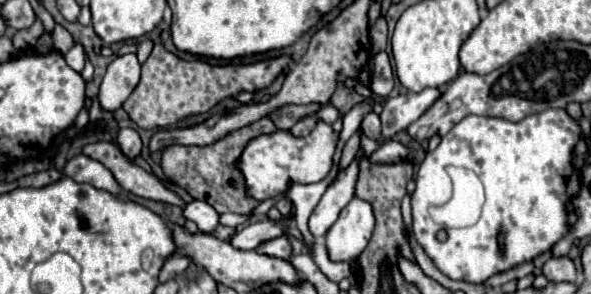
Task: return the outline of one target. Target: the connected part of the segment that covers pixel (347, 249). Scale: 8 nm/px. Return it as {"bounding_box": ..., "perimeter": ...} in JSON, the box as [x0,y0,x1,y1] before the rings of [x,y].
{"bounding_box":[325,197,373,261],"perimeter":[[[353,197],[325,235],[329,257],[333,261],[353,261],[367,247],[373,227],[373,207],[365,199]]]}

